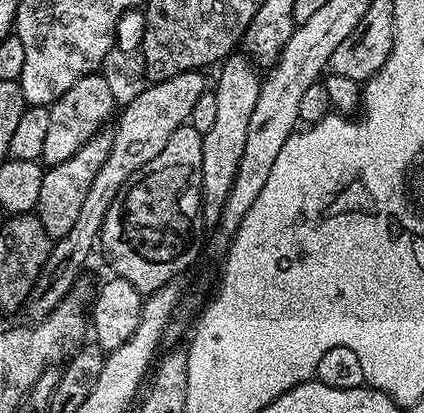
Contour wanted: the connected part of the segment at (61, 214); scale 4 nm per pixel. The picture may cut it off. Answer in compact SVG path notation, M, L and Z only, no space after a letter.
M101 129L97 135L90 137L74 157L62 161L58 165L48 167L42 177L42 197L38 197L36 211L42 221L42 229L54 241L66 237L74 226L74 220L78 218L78 212L82 209L82 201L86 201L86 192L94 182L98 169L102 169L102 161L110 157L110 145L112 144L112 131Z

